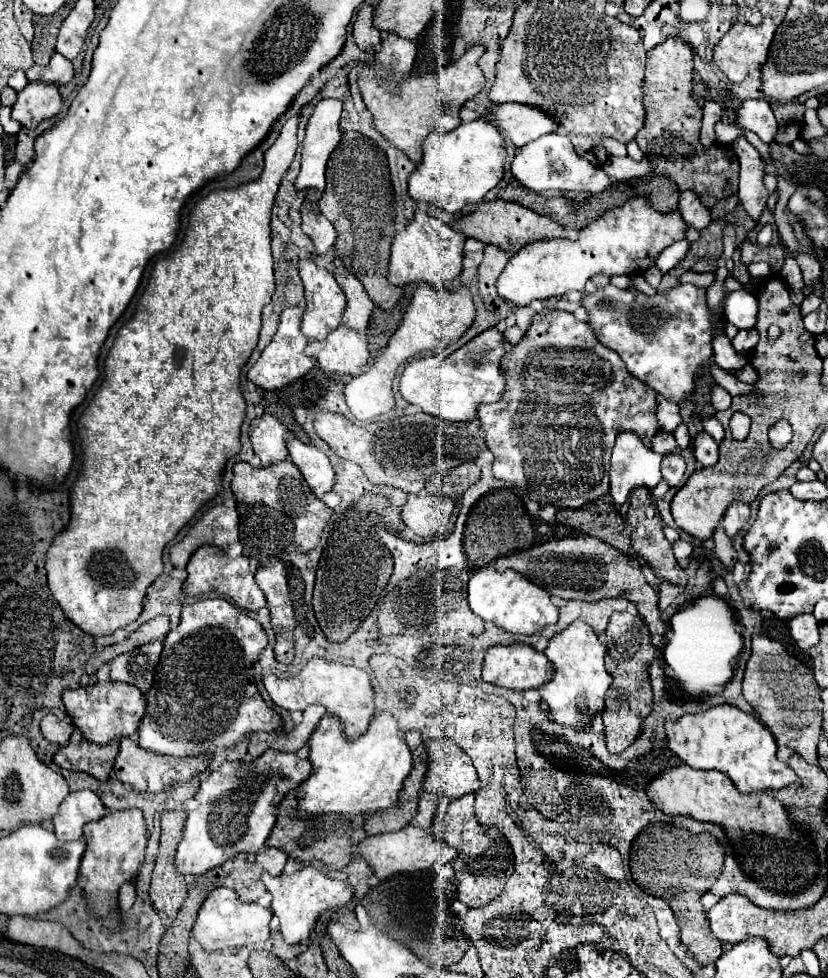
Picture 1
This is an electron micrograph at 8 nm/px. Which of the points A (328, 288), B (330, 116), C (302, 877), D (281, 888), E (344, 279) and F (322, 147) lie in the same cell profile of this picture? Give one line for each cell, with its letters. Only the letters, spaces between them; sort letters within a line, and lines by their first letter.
A
B F
C D
E

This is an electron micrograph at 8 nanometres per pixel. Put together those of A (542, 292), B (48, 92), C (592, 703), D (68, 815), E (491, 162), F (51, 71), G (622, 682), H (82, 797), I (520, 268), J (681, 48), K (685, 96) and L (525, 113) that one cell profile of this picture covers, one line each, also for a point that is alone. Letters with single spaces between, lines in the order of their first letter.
A I
B
C
D H
E
F
G
J K
L

